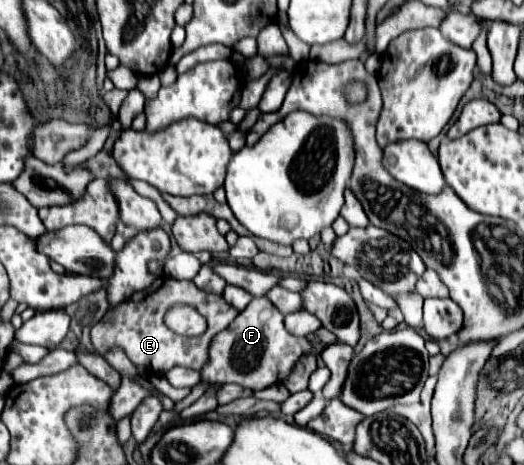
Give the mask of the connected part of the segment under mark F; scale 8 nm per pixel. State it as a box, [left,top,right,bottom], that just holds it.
[201,297,313,389]

